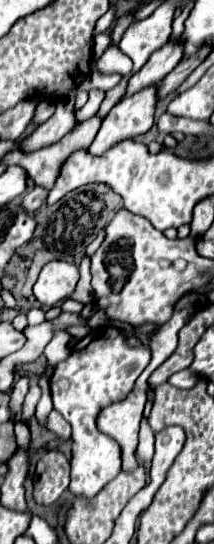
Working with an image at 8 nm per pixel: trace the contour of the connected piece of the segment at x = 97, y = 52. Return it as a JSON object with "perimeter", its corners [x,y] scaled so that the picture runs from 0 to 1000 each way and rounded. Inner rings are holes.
{"perimeter":[[[514,50],[514,53],[495,53],[486,61],[458,61],[458,64],[439,68],[439,105],[467,105],[467,101],[486,97],[486,90],[514,86],[523,57],[533,57],[533,50]]]}

